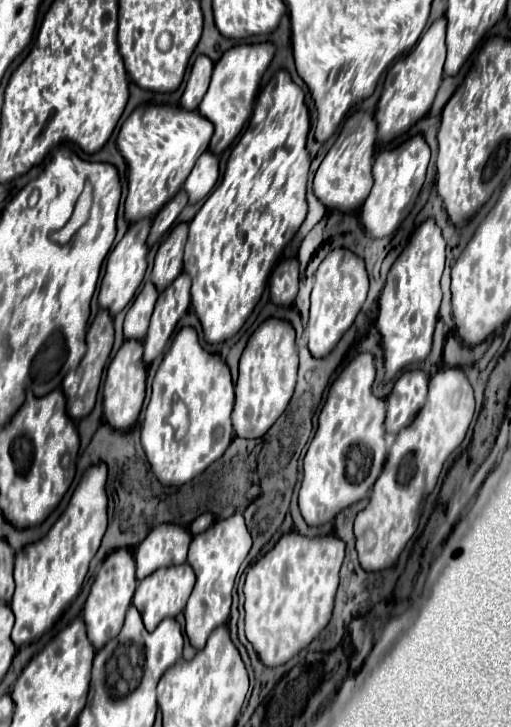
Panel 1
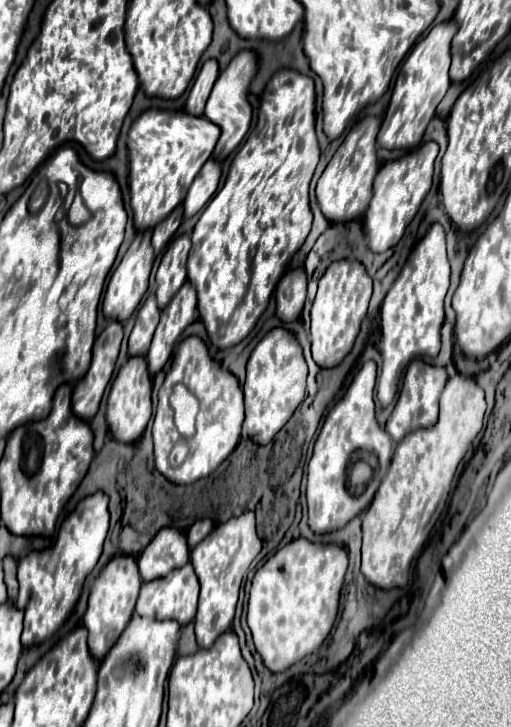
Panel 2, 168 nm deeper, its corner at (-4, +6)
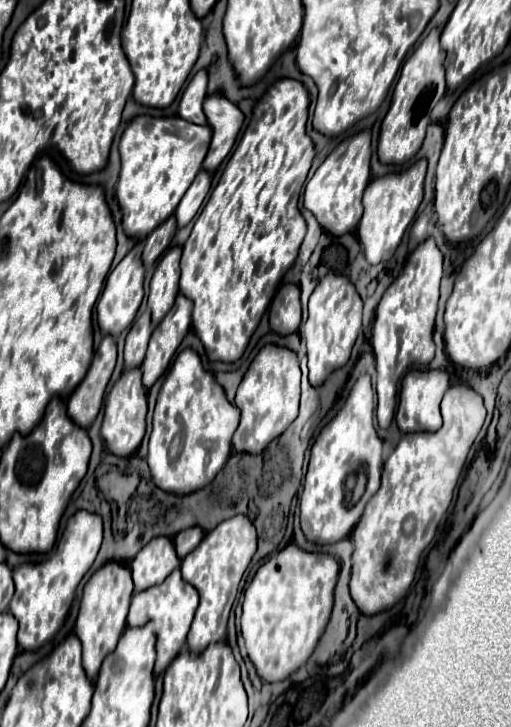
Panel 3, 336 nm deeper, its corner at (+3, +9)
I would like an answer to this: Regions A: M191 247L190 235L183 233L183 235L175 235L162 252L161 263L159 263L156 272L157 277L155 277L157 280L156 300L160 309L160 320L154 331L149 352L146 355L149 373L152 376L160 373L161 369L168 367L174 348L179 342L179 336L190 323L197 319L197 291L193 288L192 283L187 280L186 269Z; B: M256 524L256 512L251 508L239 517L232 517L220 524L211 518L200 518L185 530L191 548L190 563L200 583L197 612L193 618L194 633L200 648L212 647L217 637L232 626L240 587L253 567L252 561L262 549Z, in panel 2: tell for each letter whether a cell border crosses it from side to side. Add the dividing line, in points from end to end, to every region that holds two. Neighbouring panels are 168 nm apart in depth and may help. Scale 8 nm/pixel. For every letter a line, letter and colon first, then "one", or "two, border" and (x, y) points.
A: two, border (188, 280), (173, 295), (160, 310)
B: two, border (216, 524), (208, 535), (191, 549)

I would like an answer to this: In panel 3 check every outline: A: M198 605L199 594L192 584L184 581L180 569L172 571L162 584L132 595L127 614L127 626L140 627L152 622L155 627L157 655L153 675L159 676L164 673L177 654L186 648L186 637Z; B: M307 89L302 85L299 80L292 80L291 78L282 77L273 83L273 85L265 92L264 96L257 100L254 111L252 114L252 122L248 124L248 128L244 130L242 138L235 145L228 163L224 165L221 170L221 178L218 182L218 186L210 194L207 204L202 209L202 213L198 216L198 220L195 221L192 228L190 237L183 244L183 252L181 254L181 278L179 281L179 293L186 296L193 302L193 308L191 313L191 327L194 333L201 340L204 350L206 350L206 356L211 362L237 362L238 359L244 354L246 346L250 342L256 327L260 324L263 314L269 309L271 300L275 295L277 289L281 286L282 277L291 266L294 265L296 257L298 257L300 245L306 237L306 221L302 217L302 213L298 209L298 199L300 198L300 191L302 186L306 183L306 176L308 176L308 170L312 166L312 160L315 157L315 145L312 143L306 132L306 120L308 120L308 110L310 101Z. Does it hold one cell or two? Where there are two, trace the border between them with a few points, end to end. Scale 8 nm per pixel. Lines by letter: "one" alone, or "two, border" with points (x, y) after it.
A: one
B: one

